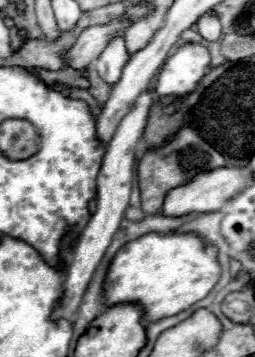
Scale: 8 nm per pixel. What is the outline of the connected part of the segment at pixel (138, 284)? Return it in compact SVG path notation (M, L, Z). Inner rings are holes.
M144 234L124 244L108 266L102 290L104 304L122 304L122 300L138 300L146 308L144 322L156 322L176 316L202 300L218 282L220 264L216 248L206 246L196 234Z

